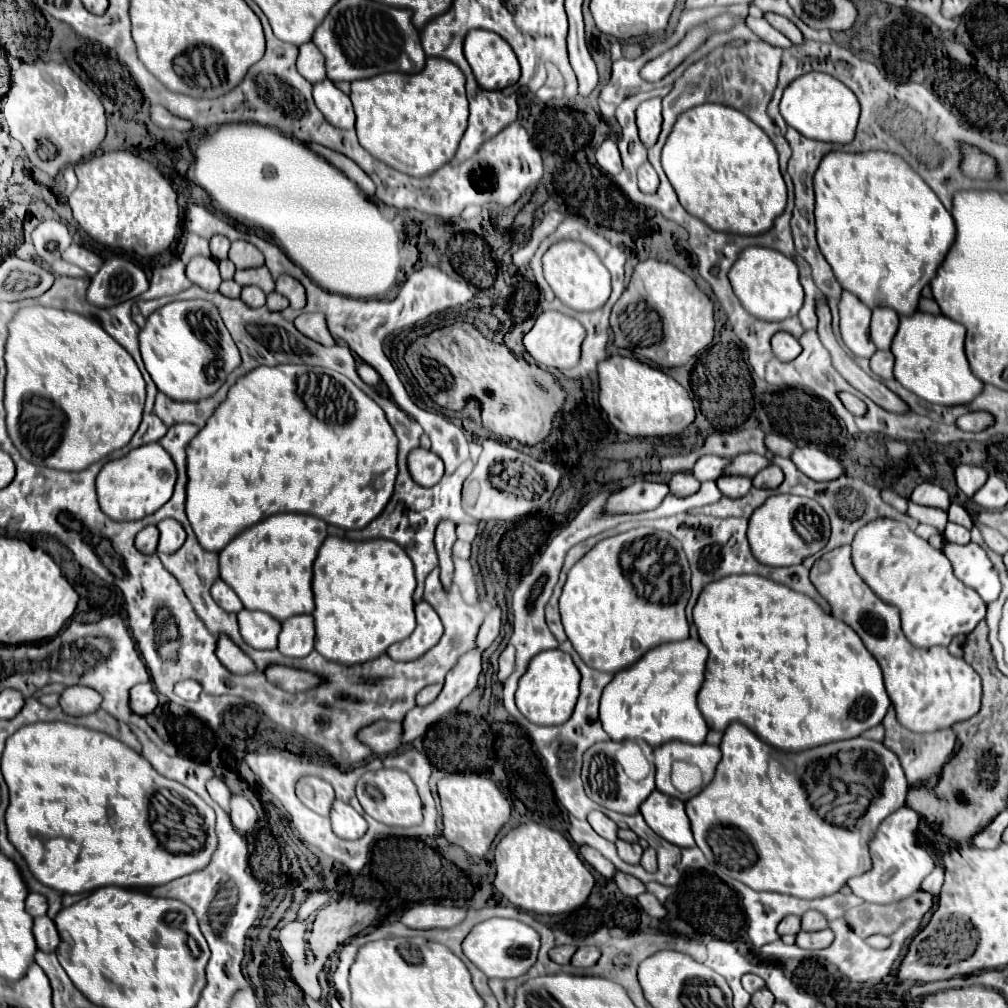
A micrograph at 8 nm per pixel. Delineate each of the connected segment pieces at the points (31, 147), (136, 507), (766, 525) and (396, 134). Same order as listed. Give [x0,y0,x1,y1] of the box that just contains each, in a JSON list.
[[3,61,105,177],[97,443,177,521],[747,495,829,567],[351,57,469,177]]

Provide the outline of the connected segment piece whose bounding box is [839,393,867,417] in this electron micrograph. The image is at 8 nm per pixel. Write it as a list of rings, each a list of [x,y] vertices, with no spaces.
[[[843,393],[843,395],[839,395],[839,397],[841,397],[843,405],[845,405],[853,415],[863,417],[863,415],[867,413],[867,405],[865,405],[859,397],[855,397],[855,395],[851,395],[851,393]]]

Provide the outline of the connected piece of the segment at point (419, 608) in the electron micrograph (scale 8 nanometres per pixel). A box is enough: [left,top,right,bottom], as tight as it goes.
[387,601,443,661]

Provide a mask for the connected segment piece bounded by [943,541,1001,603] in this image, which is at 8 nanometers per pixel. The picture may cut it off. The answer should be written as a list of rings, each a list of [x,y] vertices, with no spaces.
[[[943,541],[943,553],[951,561],[955,577],[959,581],[975,589],[985,603],[997,601],[1001,593],[999,573],[993,567],[987,553],[983,551],[983,547],[979,547],[977,543],[955,545],[949,541]]]

